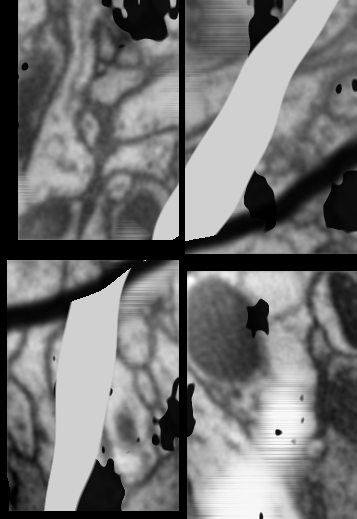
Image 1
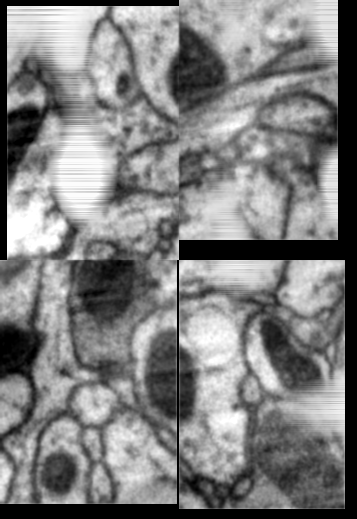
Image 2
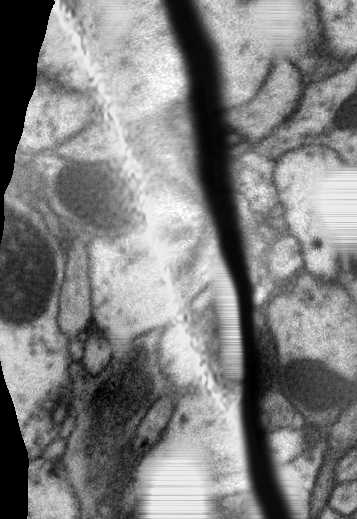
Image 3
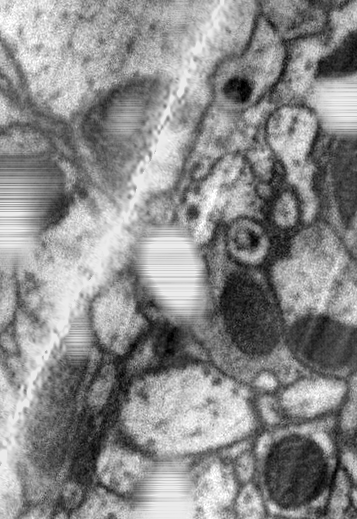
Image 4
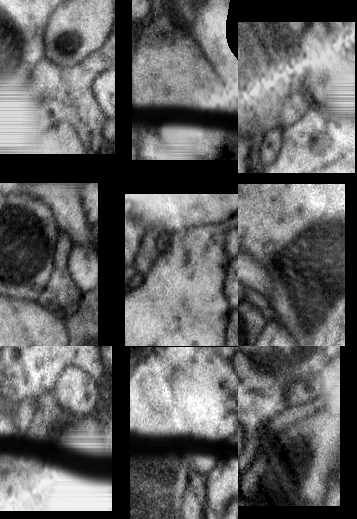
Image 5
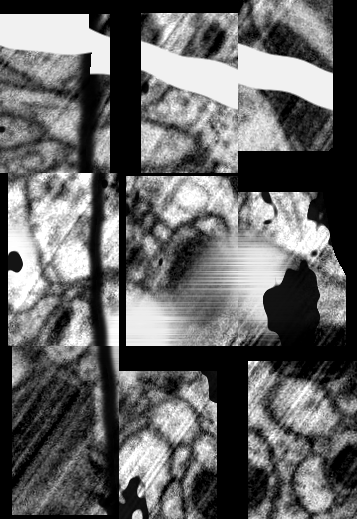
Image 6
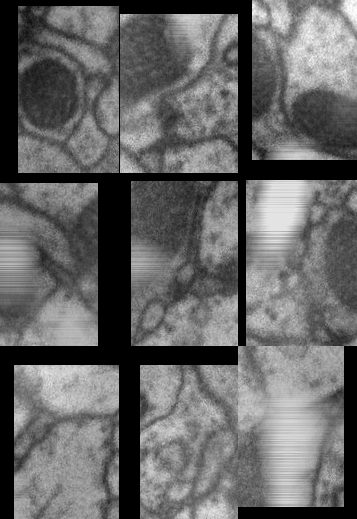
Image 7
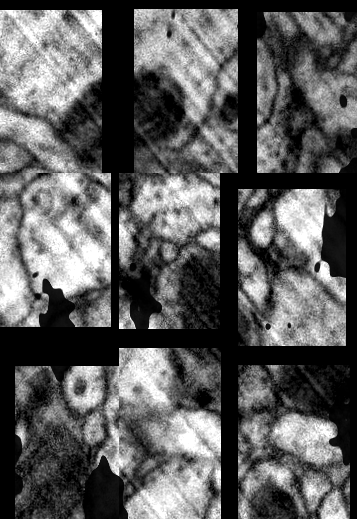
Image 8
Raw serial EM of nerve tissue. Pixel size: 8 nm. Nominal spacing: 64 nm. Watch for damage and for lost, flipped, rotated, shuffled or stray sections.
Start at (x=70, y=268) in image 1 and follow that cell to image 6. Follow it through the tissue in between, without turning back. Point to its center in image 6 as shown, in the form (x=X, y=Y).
(x=180, y=192)

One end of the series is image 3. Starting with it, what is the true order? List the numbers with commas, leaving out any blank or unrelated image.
3, 4, 5, 7, 8, 6, 2, 1

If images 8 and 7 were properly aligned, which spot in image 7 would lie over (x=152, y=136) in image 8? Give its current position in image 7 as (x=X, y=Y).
(x=155, y=72)

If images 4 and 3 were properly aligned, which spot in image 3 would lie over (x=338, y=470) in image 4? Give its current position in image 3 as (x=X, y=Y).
(x=311, y=518)

